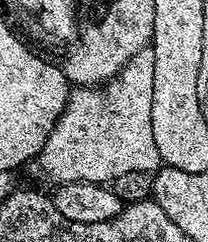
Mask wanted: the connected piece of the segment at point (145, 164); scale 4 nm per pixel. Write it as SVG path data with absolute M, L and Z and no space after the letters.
M146 48L120 72L119 77L109 81L103 87L76 87L68 94L68 102L54 127L50 139L42 151L34 158L36 173L53 186L63 185L65 181L85 181L102 185L118 179L118 175L127 175L129 171L146 171L155 174L162 162L158 155L158 146L154 144L152 126L152 104L154 103L154 55Z

